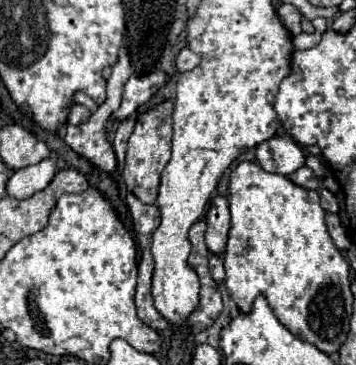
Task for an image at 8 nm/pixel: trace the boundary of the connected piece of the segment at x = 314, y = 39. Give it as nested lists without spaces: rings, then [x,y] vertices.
[[[317,31],[311,33],[311,35],[301,33],[301,35],[293,37],[293,47],[295,47],[295,49],[311,49],[311,47],[315,47],[319,41],[321,41],[321,33],[317,33]]]

